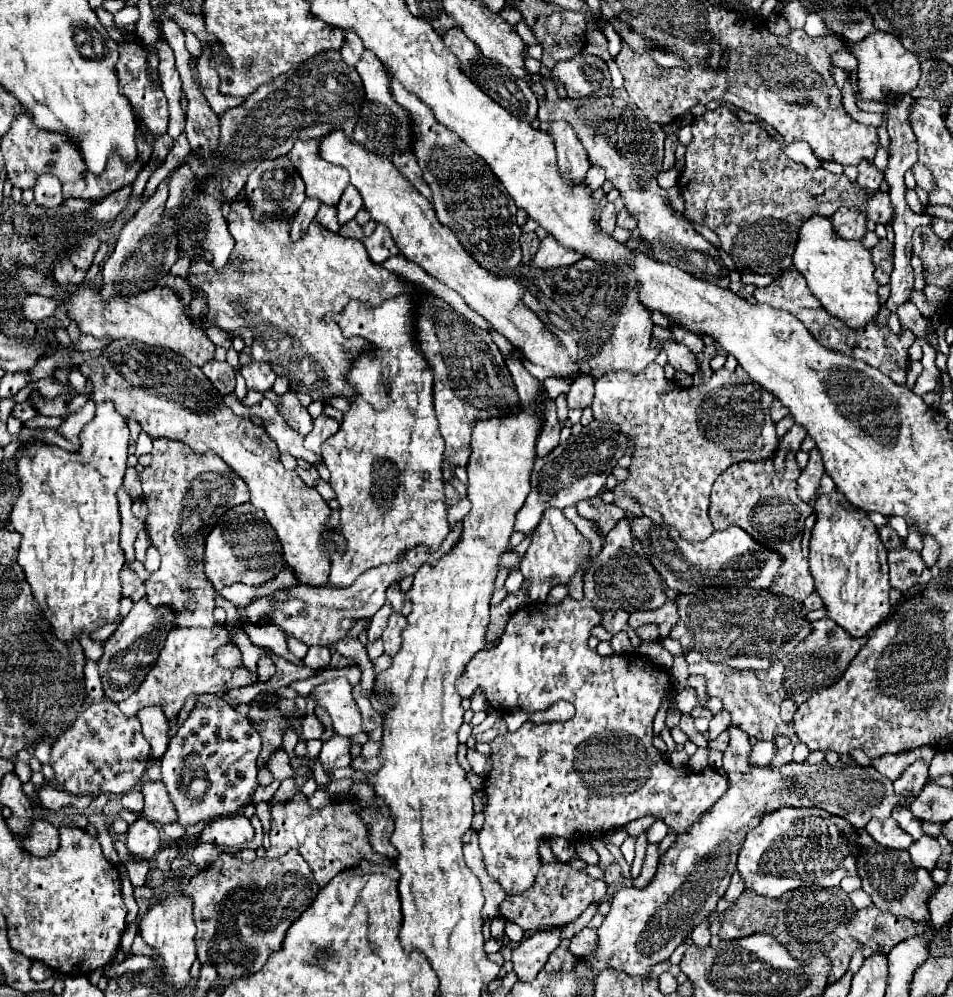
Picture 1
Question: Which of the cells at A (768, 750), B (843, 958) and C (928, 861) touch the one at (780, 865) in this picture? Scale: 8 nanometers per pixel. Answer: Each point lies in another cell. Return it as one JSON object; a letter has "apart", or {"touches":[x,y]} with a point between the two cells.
{"A":"apart","B":{"touches":[790,890]},"C":"apart"}

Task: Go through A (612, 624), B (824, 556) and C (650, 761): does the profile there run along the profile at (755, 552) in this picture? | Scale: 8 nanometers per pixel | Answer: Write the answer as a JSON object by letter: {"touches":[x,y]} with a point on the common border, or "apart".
{"A":"apart","B":"apart","C":"apart"}

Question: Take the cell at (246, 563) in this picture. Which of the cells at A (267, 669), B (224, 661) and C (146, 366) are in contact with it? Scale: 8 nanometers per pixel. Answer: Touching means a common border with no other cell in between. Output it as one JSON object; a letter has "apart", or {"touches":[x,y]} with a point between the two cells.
{"A":"apart","B":"apart","C":{"touches":[272,529]}}

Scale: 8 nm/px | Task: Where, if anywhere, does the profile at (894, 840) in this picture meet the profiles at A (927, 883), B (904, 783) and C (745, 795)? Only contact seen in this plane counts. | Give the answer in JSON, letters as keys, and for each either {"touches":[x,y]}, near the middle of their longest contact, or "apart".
{"A":{"touches":[880,843]},"B":"apart","C":{"touches":[877,818]}}

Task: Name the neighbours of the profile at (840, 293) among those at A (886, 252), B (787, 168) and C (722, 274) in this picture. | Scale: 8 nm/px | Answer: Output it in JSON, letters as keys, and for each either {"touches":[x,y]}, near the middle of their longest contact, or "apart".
{"A":{"touches":[874,269]},"B":{"touches":[799,229]},"C":"apart"}

